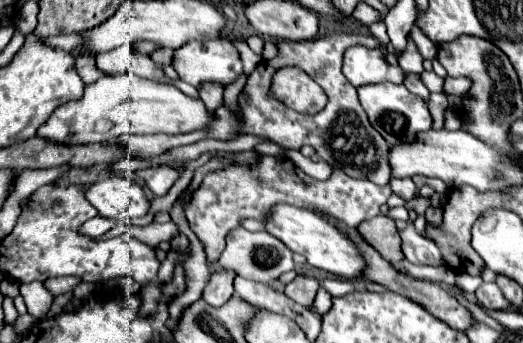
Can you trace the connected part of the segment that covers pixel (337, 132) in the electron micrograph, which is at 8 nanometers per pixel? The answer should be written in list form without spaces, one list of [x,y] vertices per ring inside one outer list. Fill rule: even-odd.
[[[328,34],[322,38],[312,38],[304,42],[274,42],[278,48],[278,54],[272,60],[262,60],[256,70],[250,74],[248,84],[244,88],[246,96],[240,96],[240,118],[228,112],[224,106],[216,110],[216,118],[208,124],[208,128],[202,128],[198,132],[186,132],[186,134],[128,134],[122,138],[116,138],[114,142],[120,142],[122,148],[128,152],[124,158],[148,158],[158,156],[168,148],[194,144],[204,138],[214,140],[232,140],[238,134],[258,134],[274,140],[282,148],[300,148],[304,144],[310,144],[316,148],[316,154],[326,160],[332,168],[340,168],[342,172],[348,172],[348,176],[366,178],[374,184],[388,184],[390,180],[390,168],[388,168],[388,142],[368,124],[368,118],[364,116],[364,110],[360,108],[360,102],[356,100],[356,88],[344,78],[342,74],[342,54],[346,48],[354,44],[364,46],[380,46],[376,38],[364,36],[364,34]],[[282,66],[298,66],[302,68],[312,80],[316,80],[322,90],[328,96],[328,104],[322,112],[308,116],[294,112],[286,108],[284,104],[278,104],[276,98],[270,96],[270,82],[272,74]]]

